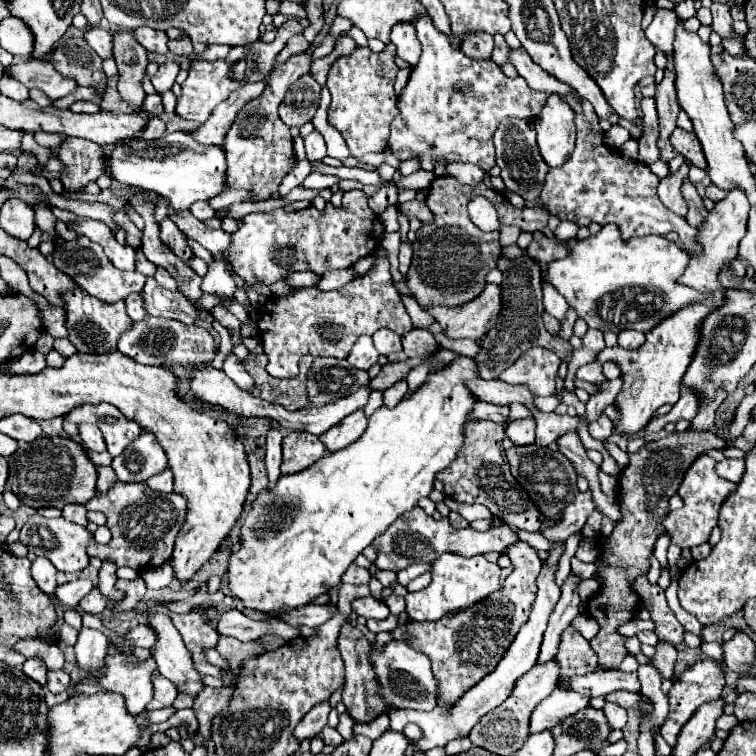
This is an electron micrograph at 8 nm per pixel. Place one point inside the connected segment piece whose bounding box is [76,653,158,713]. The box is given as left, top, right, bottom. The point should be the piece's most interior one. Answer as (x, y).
(125, 674)

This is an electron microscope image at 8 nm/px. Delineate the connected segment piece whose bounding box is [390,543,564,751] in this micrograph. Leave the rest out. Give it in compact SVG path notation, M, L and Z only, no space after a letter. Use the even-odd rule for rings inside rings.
M556 543L558 549L550 551L550 557L546 559L548 567L542 567L542 575L538 575L538 595L534 601L534 607L530 611L530 619L526 625L520 627L514 643L510 645L510 651L506 651L506 659L502 659L502 663L498 663L498 667L486 675L486 679L482 679L482 683L478 683L478 687L472 687L470 691L466 691L466 695L462 695L462 699L458 699L458 707L454 707L454 711L450 711L450 715L446 715L446 711L438 711L436 707L432 711L408 711L408 709L394 709L390 713L390 729L402 731L406 723L416 723L420 725L420 729L424 731L424 739L416 741L416 749L420 751L428 751L432 747L444 747L448 741L456 739L458 735L466 737L470 733L470 729L478 723L478 719L482 715L486 715L488 711L492 711L494 707L498 707L514 689L516 679L520 679L526 671L530 671L530 667L534 667L538 651L540 651L540 643L542 643L542 635L548 627L548 619L554 611L554 605L560 599L560 587L556 587L554 583L554 571L556 571L556 563L564 551L564 543Z

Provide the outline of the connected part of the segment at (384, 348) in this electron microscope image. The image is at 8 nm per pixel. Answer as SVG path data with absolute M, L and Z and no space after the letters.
M378 329L374 333L374 345L382 355L394 353L394 351L402 351L402 343L400 343L400 335L394 333L392 329Z

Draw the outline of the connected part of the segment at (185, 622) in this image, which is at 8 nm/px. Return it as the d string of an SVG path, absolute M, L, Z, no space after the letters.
M190 611L186 615L174 613L172 615L172 623L182 633L182 639L186 643L186 647L190 647L190 651L194 655L194 665L198 667L198 671L202 675L220 677L220 667L210 665L206 661L206 657L202 655L202 649L210 649L218 641L218 631L204 617L204 613L198 613L198 611Z

